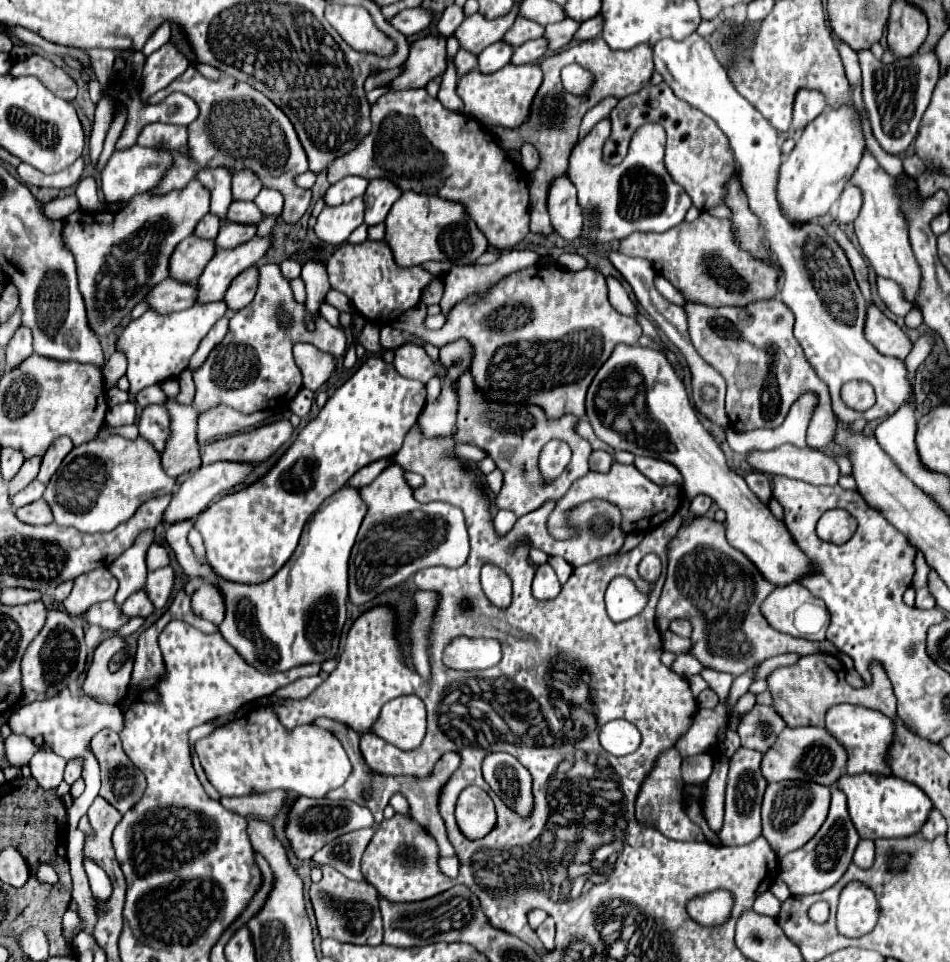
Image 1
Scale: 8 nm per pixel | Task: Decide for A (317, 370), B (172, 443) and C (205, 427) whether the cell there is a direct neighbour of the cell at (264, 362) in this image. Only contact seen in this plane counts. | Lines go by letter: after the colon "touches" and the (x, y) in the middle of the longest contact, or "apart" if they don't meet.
A: touches (313, 346)
B: touches (195, 409)
C: touches (237, 410)

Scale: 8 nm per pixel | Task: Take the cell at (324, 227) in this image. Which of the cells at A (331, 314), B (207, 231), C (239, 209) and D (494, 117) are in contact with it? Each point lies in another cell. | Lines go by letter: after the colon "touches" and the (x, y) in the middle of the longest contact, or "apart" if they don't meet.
A: apart
B: apart
C: apart
D: apart

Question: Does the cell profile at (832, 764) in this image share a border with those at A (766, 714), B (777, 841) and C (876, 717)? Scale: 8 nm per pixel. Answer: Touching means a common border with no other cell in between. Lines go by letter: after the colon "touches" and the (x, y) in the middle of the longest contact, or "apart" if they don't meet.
A: touches (774, 742)
B: touches (801, 780)
C: touches (841, 744)

